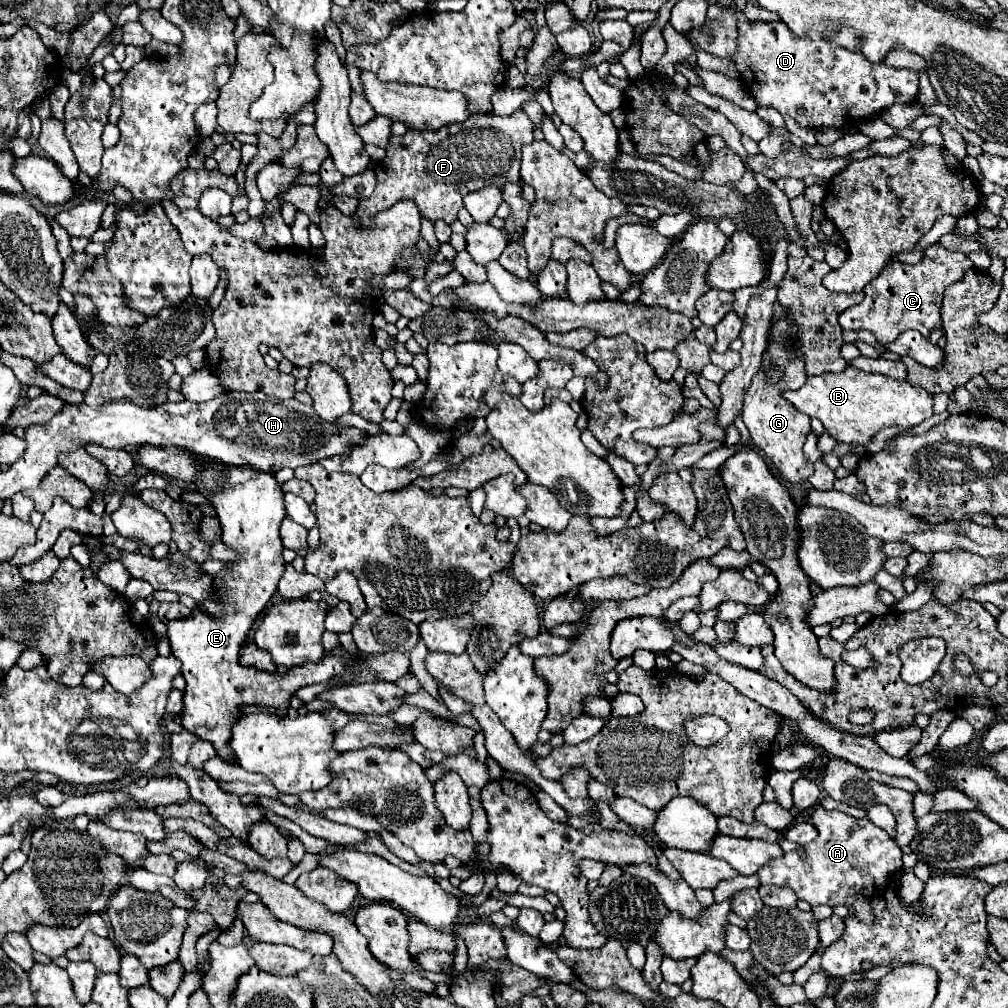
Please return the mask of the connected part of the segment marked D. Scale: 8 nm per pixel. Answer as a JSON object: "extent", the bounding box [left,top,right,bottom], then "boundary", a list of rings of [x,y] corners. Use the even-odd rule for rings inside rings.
{"extent":[726,4,920,128],"boundary":[[[736,4],[726,6],[730,14],[738,20],[738,40],[736,54],[730,60],[736,64],[740,80],[748,86],[752,98],[758,106],[776,108],[782,116],[792,116],[802,128],[824,128],[824,126],[841,128],[847,121],[857,125],[860,118],[874,116],[894,104],[914,104],[920,96],[918,74],[910,68],[890,68],[884,62],[870,62],[860,50],[848,50],[826,38],[800,38],[782,22],[750,22],[736,8]]]}

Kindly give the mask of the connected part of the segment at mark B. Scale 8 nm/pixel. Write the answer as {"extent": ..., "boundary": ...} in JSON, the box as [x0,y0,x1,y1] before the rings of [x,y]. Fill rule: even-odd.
{"extent":[784,366,934,444],"boundary":[[[852,366],[836,374],[824,372],[820,376],[810,376],[800,390],[784,392],[784,398],[800,412],[822,420],[824,428],[834,436],[834,440],[846,444],[868,444],[888,426],[910,428],[922,424],[934,414],[932,394],[928,394],[924,388]]]}

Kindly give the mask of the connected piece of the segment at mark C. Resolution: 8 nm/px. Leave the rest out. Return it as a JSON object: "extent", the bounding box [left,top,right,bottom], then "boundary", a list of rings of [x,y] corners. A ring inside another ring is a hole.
{"extent":[838,244,974,346],"boundary":[[[932,244],[918,264],[904,264],[900,260],[892,260],[884,266],[884,270],[864,286],[864,300],[856,306],[850,306],[838,316],[842,330],[868,330],[874,334],[880,346],[890,344],[904,330],[918,330],[924,338],[930,336],[930,330],[940,326],[940,302],[944,290],[960,282],[966,270],[972,270],[974,264],[966,254],[956,254],[940,244]]]}

